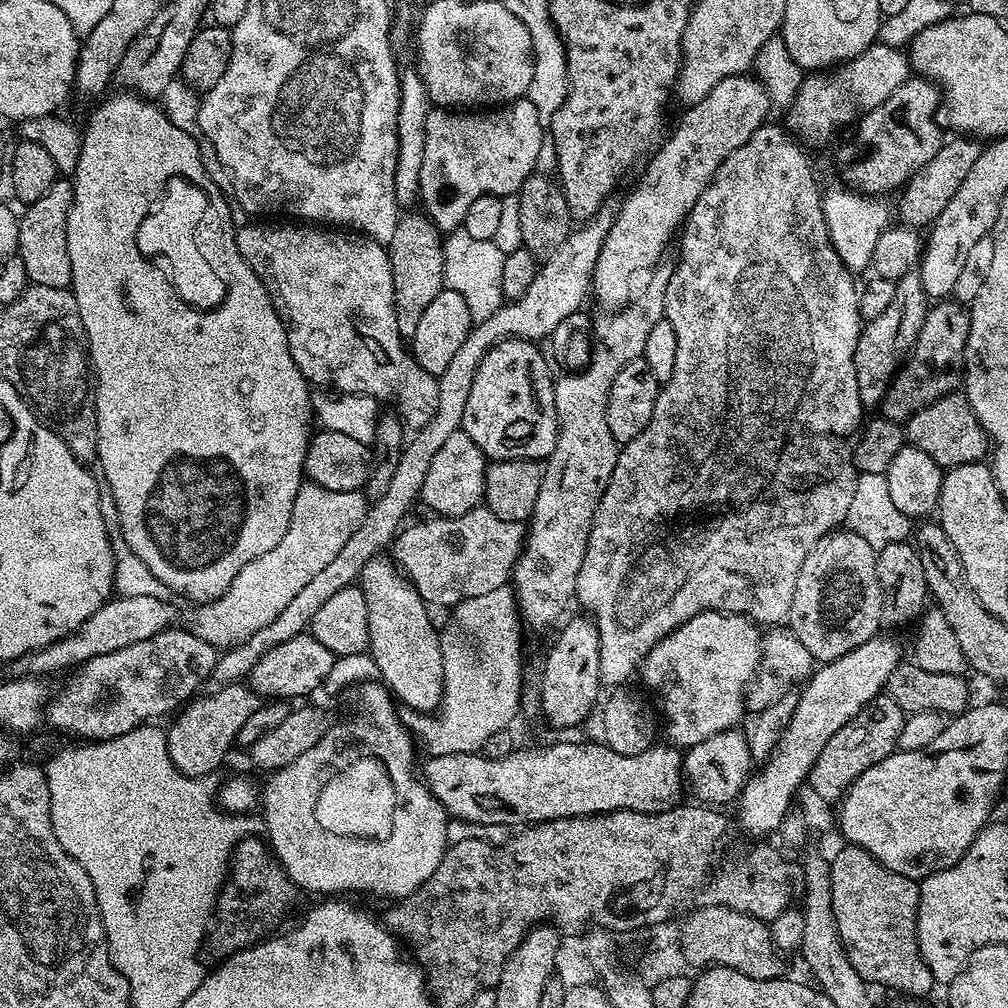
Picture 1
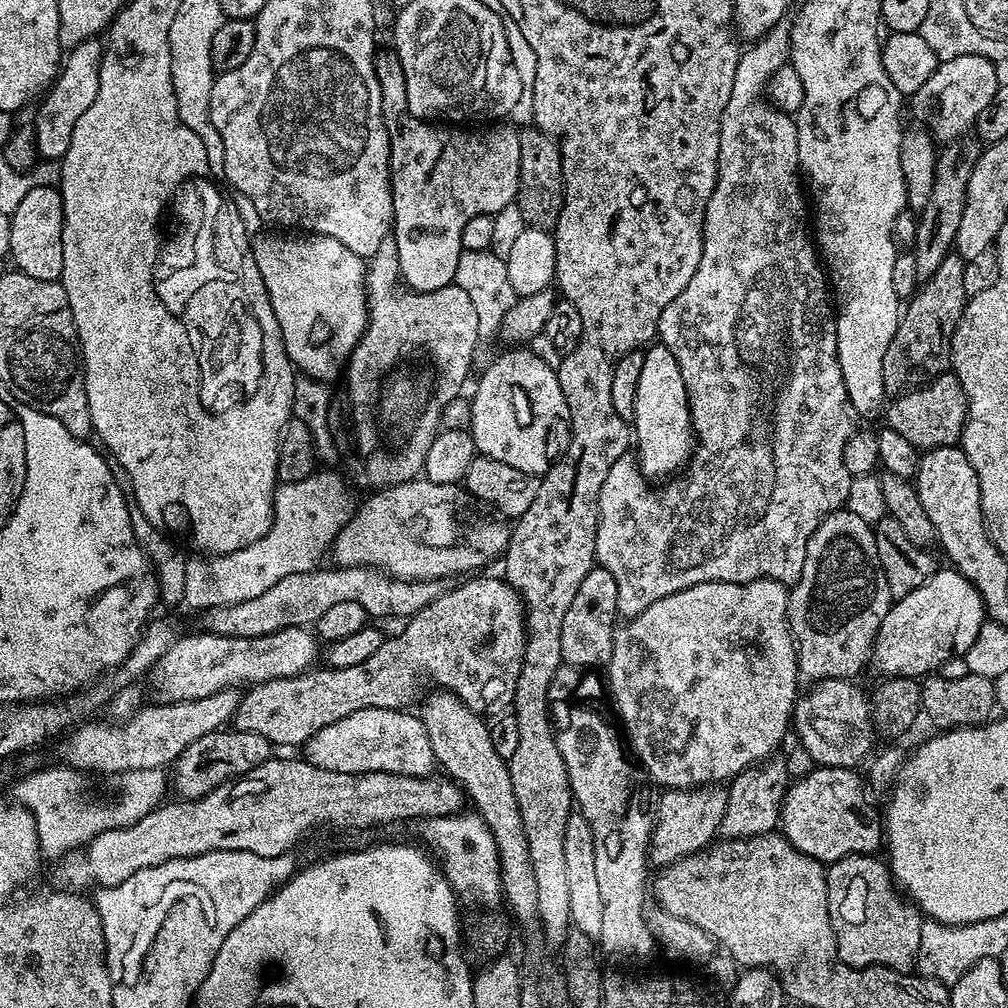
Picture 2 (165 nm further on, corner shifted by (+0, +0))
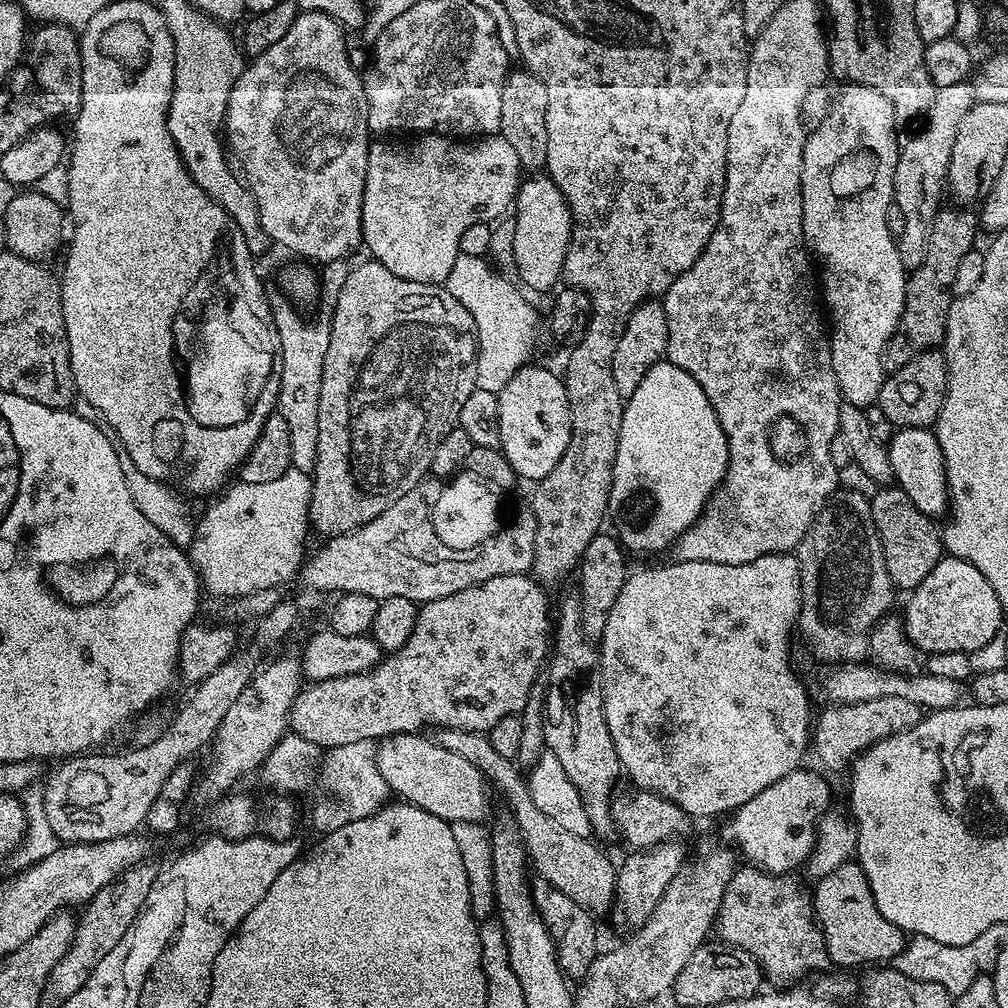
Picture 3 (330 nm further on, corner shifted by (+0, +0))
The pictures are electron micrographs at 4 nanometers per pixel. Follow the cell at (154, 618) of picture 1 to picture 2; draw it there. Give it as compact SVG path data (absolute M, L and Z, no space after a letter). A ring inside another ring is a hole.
M321 567L319 570L302 574L290 574L290 578L274 582L270 590L246 602L205 608L202 612L203 631L213 632L216 636L254 638L287 628L308 628L315 626L318 618L326 614L326 610L341 602L358 602L358 606L362 606L362 610L366 610L372 618L376 616L410 618L418 610L434 602L434 598L438 598L442 591L439 580L393 580L387 572L381 572L379 568L331 567Z

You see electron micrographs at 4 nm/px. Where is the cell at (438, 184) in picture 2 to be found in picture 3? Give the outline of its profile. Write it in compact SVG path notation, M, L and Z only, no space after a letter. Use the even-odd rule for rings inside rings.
M420 134L415 138L408 138L405 144L391 144L391 139L384 138L381 144L373 143L368 150L368 161L366 162L366 186L364 187L364 197L362 198L362 244L366 249L369 248L371 259L376 260L382 266L386 266L386 270L390 270L390 274L398 274L398 278L406 278L410 282L422 282L423 284L443 285L450 274L450 266L454 266L454 262L460 256L460 243L462 242L462 234L466 234L466 230L475 224L487 224L495 222L505 215L504 212L513 207L516 199L516 191L522 183L522 169L518 154L514 154L510 142L506 142L506 138L499 134L488 134L477 144L459 144L459 139L453 138L448 134Z

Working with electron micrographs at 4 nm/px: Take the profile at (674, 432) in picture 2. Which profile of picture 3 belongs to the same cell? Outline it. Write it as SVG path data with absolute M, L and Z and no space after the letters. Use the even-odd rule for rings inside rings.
M661 362L651 368L646 374L646 378L642 378L638 390L634 390L632 396L627 397L624 413L622 414L622 430L618 438L618 450L616 451L616 461L614 462L614 470L612 471L612 489L608 495L608 516L610 524L613 524L615 535L619 542L629 553L632 552L664 552L675 545L676 539L689 528L689 526L697 520L708 504L708 499L712 497L713 492L719 488L724 475L728 469L728 443L726 442L726 434L722 430L722 426L716 417L714 406L710 406L710 402L706 398L706 394L702 390L702 386L698 386L698 382L694 382L694 378L690 378L690 374L686 374L686 370L682 370L678 366Z

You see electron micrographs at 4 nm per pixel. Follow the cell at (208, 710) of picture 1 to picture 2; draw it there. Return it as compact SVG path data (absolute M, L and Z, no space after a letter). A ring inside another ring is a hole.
M476 574L465 579L457 588L441 591L434 602L418 610L407 621L408 624L397 636L389 635L378 654L370 654L366 662L345 668L317 667L315 670L287 676L285 680L267 680L253 684L241 695L240 705L234 717L234 728L238 732L262 734L273 746L297 744L303 746L322 726L330 726L358 710L375 708L407 709L421 699L423 684L432 683L437 689L453 692L470 710L485 718L495 718L513 707L518 686L518 674L524 661L524 602L508 581L496 576Z

